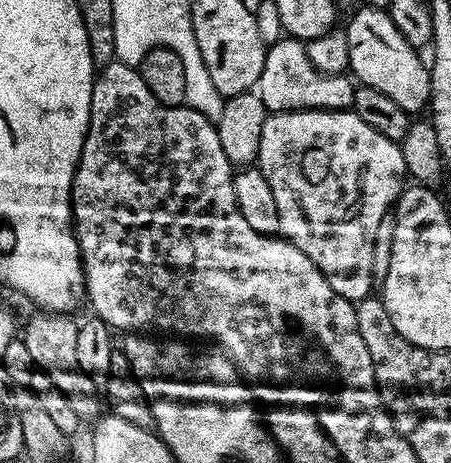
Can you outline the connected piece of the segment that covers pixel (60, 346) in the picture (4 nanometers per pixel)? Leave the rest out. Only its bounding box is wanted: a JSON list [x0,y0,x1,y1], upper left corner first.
[23,310,103,421]

